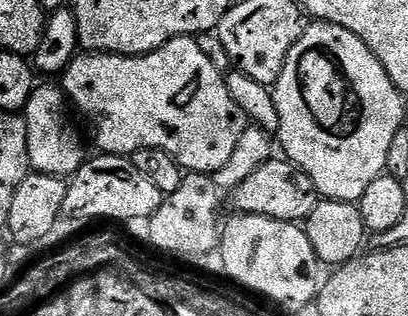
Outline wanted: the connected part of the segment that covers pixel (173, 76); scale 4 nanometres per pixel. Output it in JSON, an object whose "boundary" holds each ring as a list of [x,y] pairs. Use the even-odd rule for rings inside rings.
{"boundary":[[[178,37],[169,43],[165,43],[157,51],[146,53],[140,57],[122,57],[121,55],[113,55],[112,53],[89,53],[83,51],[72,59],[69,67],[63,70],[61,74],[61,88],[68,102],[74,108],[76,105],[95,124],[95,141],[103,148],[100,150],[104,154],[130,155],[142,149],[160,149],[169,154],[187,173],[210,173],[214,175],[217,171],[221,171],[221,167],[225,167],[225,162],[233,156],[233,150],[236,149],[241,135],[245,135],[249,119],[245,115],[245,111],[241,111],[241,107],[237,107],[233,95],[229,95],[229,87],[227,86],[224,70],[219,70],[211,62],[210,55],[197,42],[198,40],[195,37]]]}

